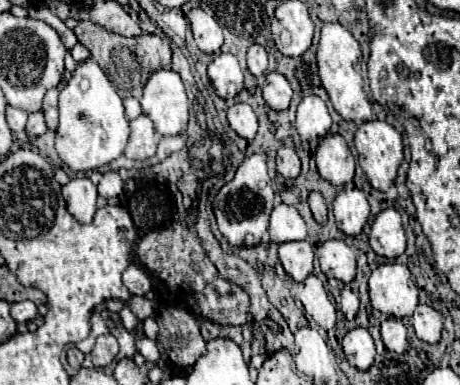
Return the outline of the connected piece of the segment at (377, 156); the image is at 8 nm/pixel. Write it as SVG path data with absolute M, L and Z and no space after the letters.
M367 120L355 132L355 148L371 186L387 192L403 162L401 134L383 120Z

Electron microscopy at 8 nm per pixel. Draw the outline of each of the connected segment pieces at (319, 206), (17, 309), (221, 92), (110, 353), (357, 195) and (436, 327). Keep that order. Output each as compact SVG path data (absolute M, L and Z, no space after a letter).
M311 192L309 194L309 206L311 206L313 218L319 224L325 224L327 222L327 204L325 204L325 198L323 198L321 192Z
M31 300L15 302L15 304L11 304L11 316L15 322L29 322L29 320L37 318L37 308Z
M219 54L209 64L209 80L215 88L215 94L223 100L233 100L243 88L243 72L233 54Z
M103 334L97 338L95 346L91 352L94 366L107 366L115 360L119 354L119 342L113 334Z
M343 188L333 200L333 214L339 230L355 236L363 230L369 218L369 202L357 188Z
M419 304L413 314L413 328L417 338L429 344L437 344L443 330L443 316L427 304Z

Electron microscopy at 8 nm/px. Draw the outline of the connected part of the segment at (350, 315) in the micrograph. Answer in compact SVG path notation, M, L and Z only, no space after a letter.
M345 286L345 288L341 290L339 308L341 308L341 312L345 314L347 320L353 320L355 314L357 314L357 310L359 310L359 298L357 298L357 294L355 294L349 286Z

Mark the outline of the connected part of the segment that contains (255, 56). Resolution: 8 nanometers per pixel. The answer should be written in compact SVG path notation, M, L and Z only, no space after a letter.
M253 44L247 52L247 66L253 76L263 76L267 70L267 52L261 44Z

